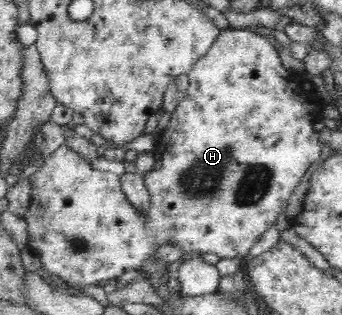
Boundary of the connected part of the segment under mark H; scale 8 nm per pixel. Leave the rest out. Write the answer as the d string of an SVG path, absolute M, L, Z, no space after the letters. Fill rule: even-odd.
M230 27L223 29L221 35L217 37L217 41L201 59L194 63L191 71L188 71L187 74L190 86L186 91L185 99L182 99L181 103L171 112L169 127L160 133L161 139L159 138L159 143L157 143L159 153L163 153L162 167L159 170L154 169L144 178L152 202L149 212L143 213L143 215L135 212L135 208L131 206L125 192L121 189L120 176L109 171L93 169L92 163L85 156L73 151L67 144L63 144L53 151L45 159L45 163L39 167L39 171L35 171L29 177L31 201L29 211L22 215L27 223L27 230L29 230L28 247L40 257L41 271L59 287L64 289L77 287L82 290L83 287L97 285L99 281L105 281L105 279L117 279L129 270L139 269L140 263L145 261L149 254L163 243L175 243L185 248L185 253L214 253L221 258L248 256L250 249L261 235L270 228L275 228L279 214L284 211L283 208L287 207L291 193L301 183L302 177L308 173L310 165L320 160L322 143L319 141L313 123L323 119L322 111L325 106L323 99L319 92L306 88L305 72L302 74L283 67L278 51L265 36L247 29Z

